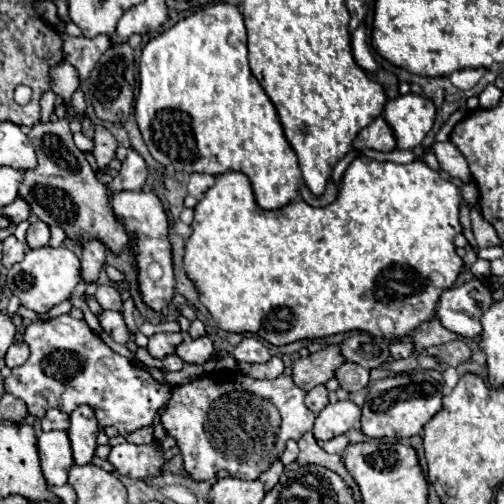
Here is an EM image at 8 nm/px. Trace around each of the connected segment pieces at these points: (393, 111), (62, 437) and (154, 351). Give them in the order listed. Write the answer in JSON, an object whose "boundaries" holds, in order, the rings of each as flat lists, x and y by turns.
{"boundaries":[[[400,95,384,107,384,119,396,133,398,149,414,149,432,129,436,117,434,103,424,95]],[[50,431,38,437,40,463,44,463,44,477,48,485,64,485,68,471,74,465,72,447,66,431]],[[154,333,148,339,148,351,152,357,164,359,166,355,174,353,176,345,180,345,182,339,184,339,182,333]]]}

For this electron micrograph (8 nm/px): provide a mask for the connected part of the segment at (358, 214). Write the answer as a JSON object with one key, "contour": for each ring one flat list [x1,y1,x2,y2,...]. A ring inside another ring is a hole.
{"contour":[[356,157,344,173,338,199,322,209,294,199,282,209,266,211,258,207,250,179,244,173,228,171,216,177,214,187,204,193,194,209,184,269,196,285,202,305,224,331,258,333,272,345,330,337,350,329,368,331,374,337,388,340,404,339,418,329,420,323,434,317,442,289,452,287,460,275,464,263,454,245,454,237,462,233,460,203,462,191,420,161,398,165,392,161],[382,267,390,267,392,271,384,275],[434,275,442,277,440,287,434,285,440,283,440,279,434,281],[398,279,408,281,404,283,408,287,408,297,416,297,416,303,404,305,404,301,396,297,394,287,400,285]]}

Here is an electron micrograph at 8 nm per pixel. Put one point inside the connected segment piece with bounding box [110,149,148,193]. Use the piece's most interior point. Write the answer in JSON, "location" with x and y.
{"location":[133,174]}

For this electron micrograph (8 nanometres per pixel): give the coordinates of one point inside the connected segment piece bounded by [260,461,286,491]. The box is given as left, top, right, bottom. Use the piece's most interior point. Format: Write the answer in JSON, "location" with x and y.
{"location":[269,478]}

